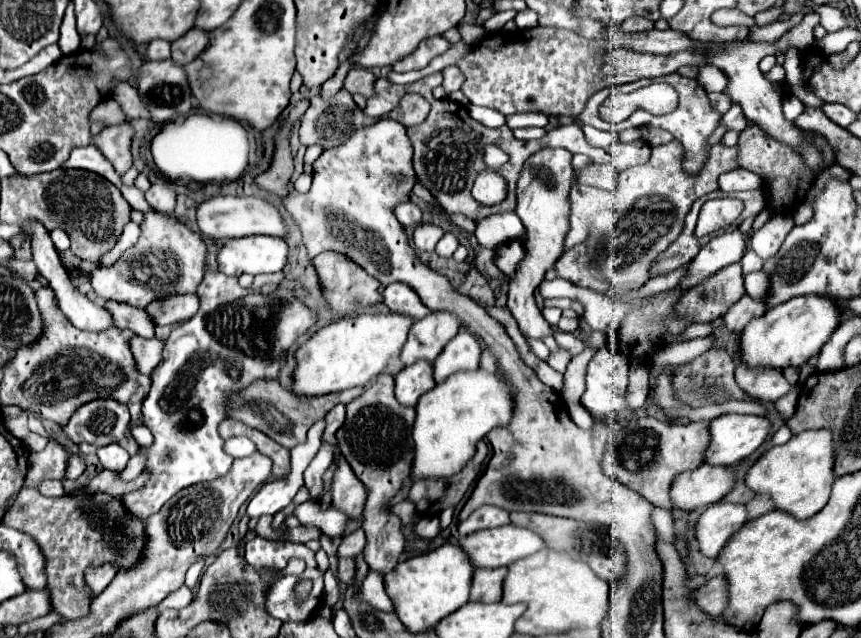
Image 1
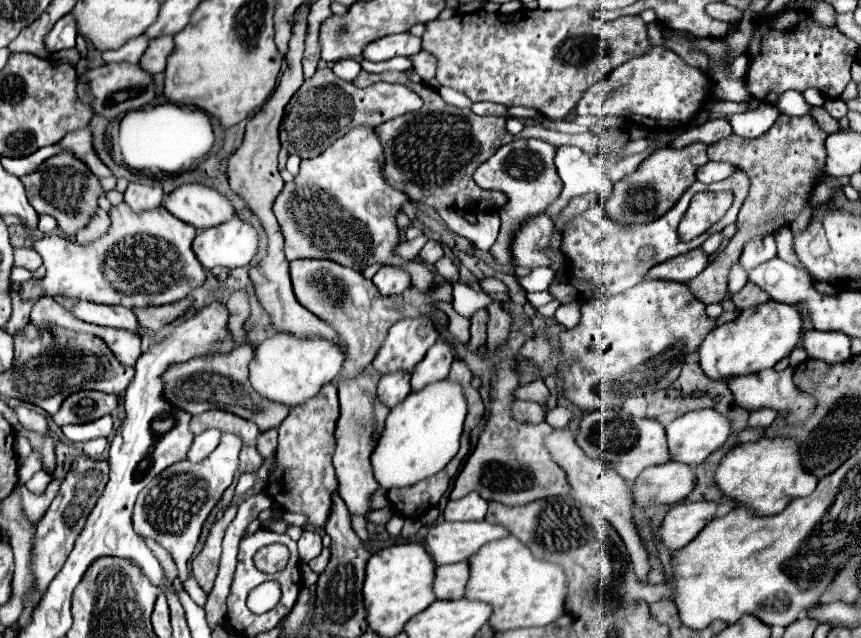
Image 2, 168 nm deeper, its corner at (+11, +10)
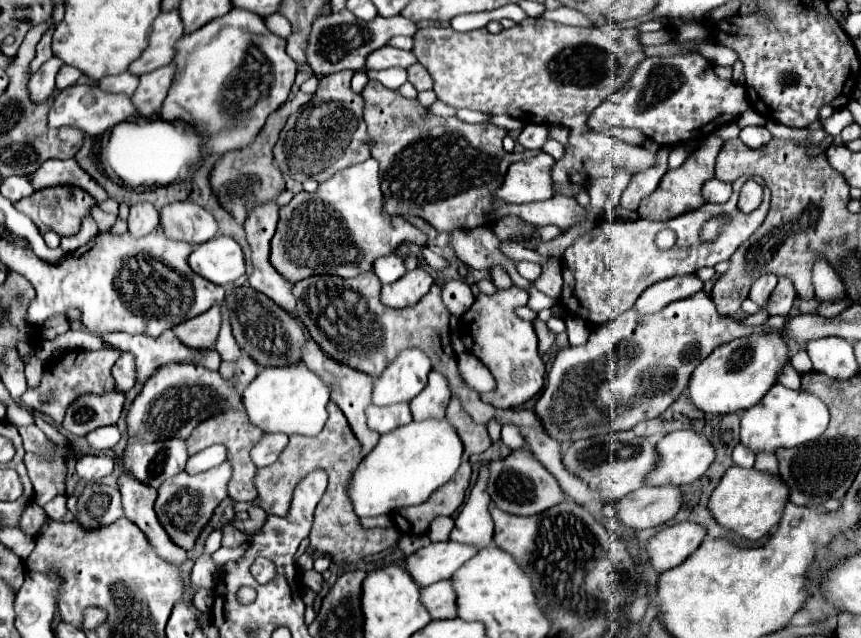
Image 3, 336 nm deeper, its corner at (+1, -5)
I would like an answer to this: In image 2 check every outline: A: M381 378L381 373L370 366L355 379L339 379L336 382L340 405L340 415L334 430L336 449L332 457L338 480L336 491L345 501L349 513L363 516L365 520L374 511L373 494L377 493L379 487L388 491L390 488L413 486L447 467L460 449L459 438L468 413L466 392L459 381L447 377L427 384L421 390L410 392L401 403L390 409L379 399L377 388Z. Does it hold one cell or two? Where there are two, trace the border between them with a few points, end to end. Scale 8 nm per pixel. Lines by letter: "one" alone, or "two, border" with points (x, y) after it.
A: two, border (390, 409), (386, 416), (384, 427), (370, 456), (373, 475), (380, 486)

